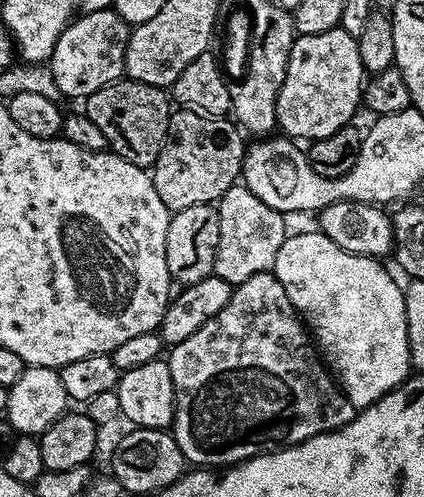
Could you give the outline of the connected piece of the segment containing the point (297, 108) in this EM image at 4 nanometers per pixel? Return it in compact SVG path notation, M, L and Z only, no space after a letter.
M337 28L330 32L318 32L318 36L299 35L290 48L286 80L282 80L282 88L276 97L277 127L293 140L315 140L330 136L330 132L338 132L338 128L353 121L356 109L361 109L365 81L366 71L358 56L358 44L345 30Z

